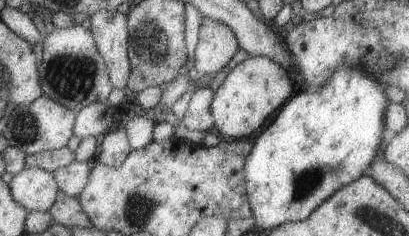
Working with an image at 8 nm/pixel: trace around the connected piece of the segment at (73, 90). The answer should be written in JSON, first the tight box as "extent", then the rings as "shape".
{"extent":[38,25,112,114],"shape":[[[71,25],[54,28],[44,35],[38,80],[43,94],[76,114],[82,107],[93,102],[107,102],[112,85],[103,58],[97,51],[92,33],[83,26]]]}

